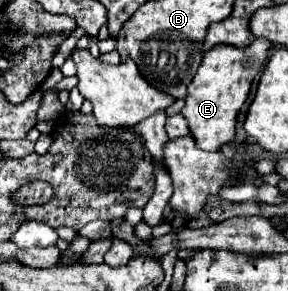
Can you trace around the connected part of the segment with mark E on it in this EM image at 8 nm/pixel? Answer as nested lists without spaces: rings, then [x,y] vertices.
[[[255,39],[247,47],[215,45],[209,51],[205,51],[203,63],[199,65],[195,79],[189,83],[185,107],[181,109],[189,123],[191,135],[197,141],[197,147],[205,151],[217,151],[223,143],[233,141],[237,113],[249,95],[253,79],[267,61],[269,49],[271,43],[267,39]]]

